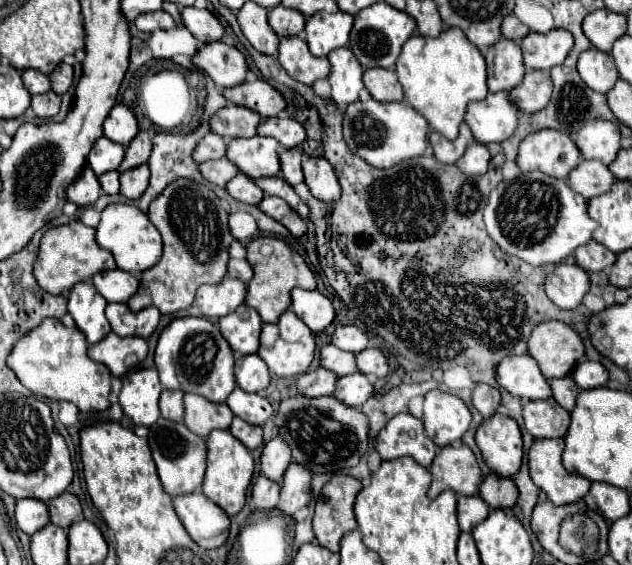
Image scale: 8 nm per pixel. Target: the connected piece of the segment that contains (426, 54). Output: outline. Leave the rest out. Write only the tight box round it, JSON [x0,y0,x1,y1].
[397,28,487,138]

